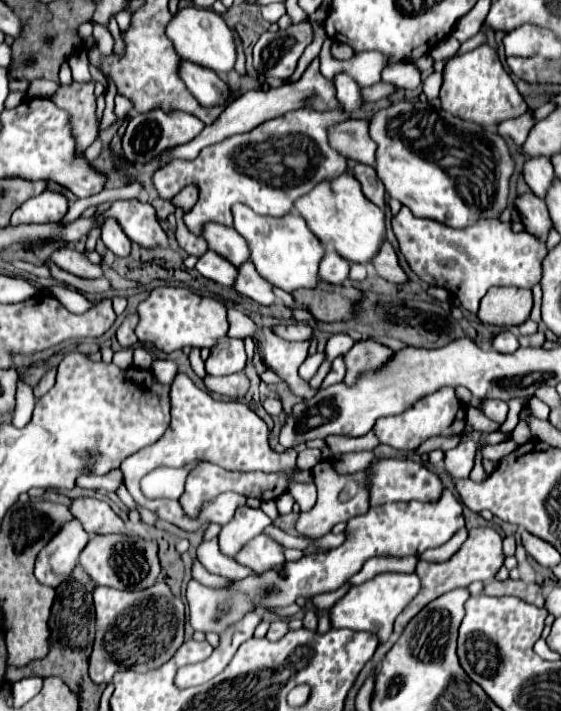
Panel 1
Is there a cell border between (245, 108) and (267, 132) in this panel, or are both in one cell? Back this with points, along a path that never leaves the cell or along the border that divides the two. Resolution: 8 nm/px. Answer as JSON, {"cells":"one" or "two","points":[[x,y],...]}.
{"cells":"two","points":[[222,142],[234,135],[252,132],[253,128],[257,128],[263,122],[271,121],[273,118],[278,118],[290,111],[299,110],[299,108]]}

